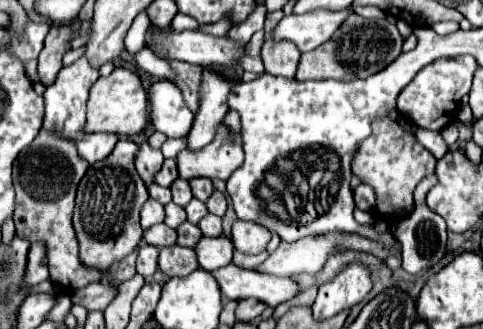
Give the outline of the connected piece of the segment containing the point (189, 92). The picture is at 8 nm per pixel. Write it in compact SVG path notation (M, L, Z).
M169 61L171 65L175 65L177 75L179 75L179 89L183 91L187 105L191 107L191 111L199 109L201 103L201 75L203 75L203 67L201 65L189 65L184 61Z

